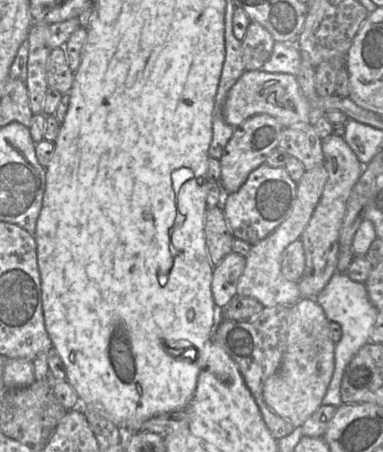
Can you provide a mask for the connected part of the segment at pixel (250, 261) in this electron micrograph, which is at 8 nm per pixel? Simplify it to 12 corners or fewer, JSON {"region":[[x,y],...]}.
{"region":[[328,172],[304,173],[286,219],[251,246],[237,295],[264,307],[292,306],[298,282],[281,271],[300,237]]}

